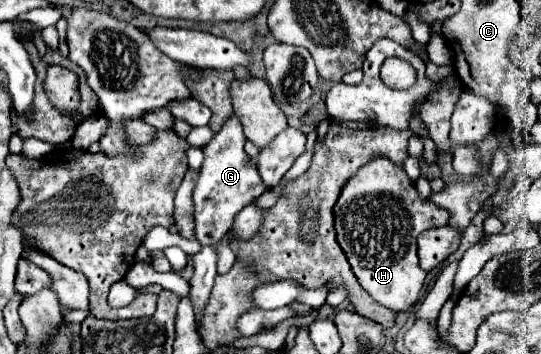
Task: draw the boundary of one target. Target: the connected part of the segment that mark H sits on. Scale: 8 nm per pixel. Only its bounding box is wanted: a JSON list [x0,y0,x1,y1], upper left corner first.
[334,158,448,312]

